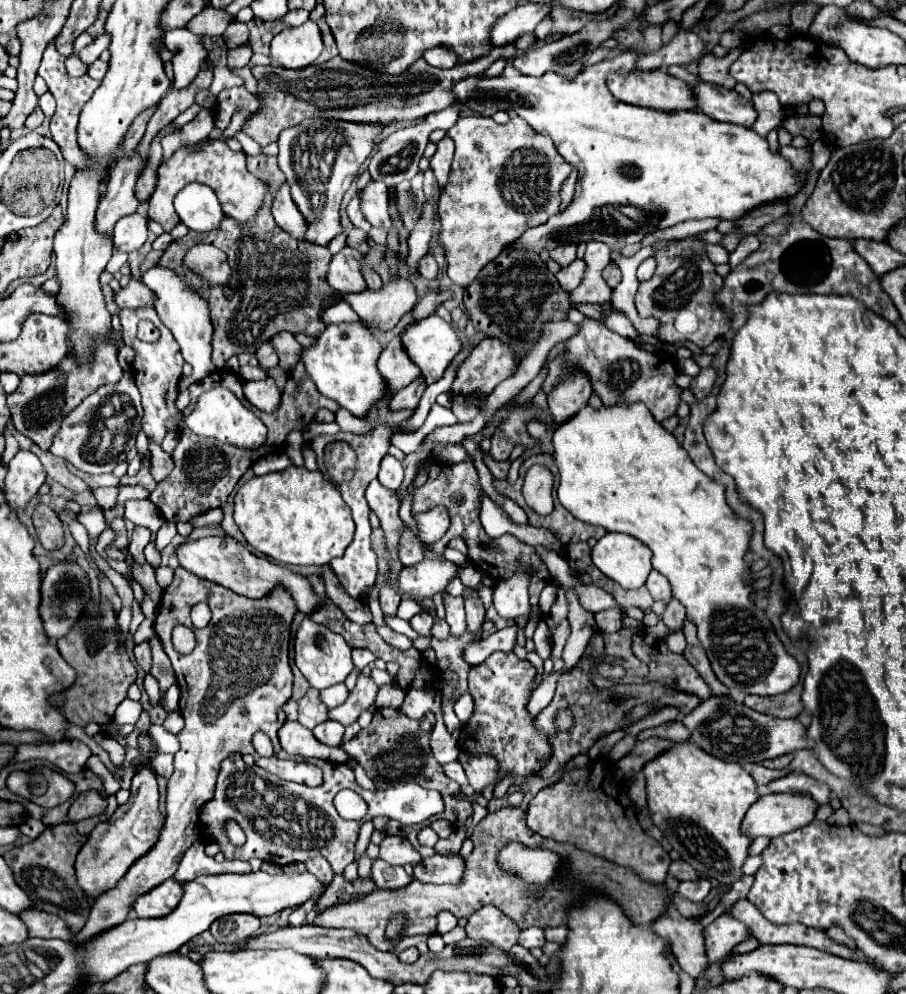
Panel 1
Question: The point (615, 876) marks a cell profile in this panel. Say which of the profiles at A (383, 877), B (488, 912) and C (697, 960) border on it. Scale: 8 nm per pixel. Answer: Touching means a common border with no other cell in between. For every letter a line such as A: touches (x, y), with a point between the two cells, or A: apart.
A: touches (394, 889)
B: touches (501, 911)
C: touches (658, 917)

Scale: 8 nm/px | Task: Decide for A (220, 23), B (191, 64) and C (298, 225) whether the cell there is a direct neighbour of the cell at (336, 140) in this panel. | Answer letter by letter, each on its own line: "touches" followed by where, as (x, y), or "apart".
A: apart
B: apart
C: touches (299, 209)

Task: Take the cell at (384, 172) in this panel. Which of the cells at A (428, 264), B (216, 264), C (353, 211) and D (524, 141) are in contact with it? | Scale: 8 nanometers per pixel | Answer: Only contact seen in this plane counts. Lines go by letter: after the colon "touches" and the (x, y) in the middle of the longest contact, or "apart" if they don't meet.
A: apart
B: apart
C: apart
D: touches (453, 124)

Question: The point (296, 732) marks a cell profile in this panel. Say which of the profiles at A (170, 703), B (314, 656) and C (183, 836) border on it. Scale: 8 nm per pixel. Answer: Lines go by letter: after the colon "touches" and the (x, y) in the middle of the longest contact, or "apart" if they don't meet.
A: apart
B: apart
C: touches (277, 735)

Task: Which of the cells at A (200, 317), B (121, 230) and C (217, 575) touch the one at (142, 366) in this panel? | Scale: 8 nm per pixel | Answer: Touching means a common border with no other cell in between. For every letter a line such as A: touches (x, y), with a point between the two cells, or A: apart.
A: touches (171, 333)
B: apart
C: apart

